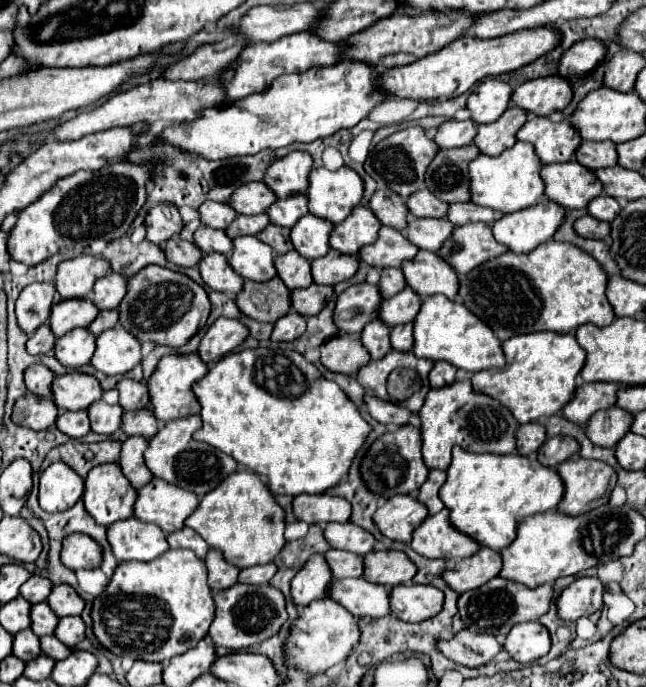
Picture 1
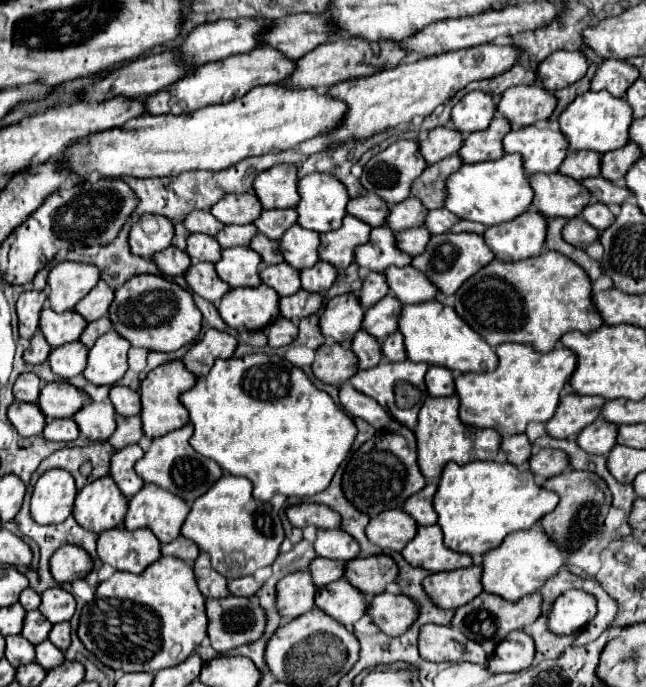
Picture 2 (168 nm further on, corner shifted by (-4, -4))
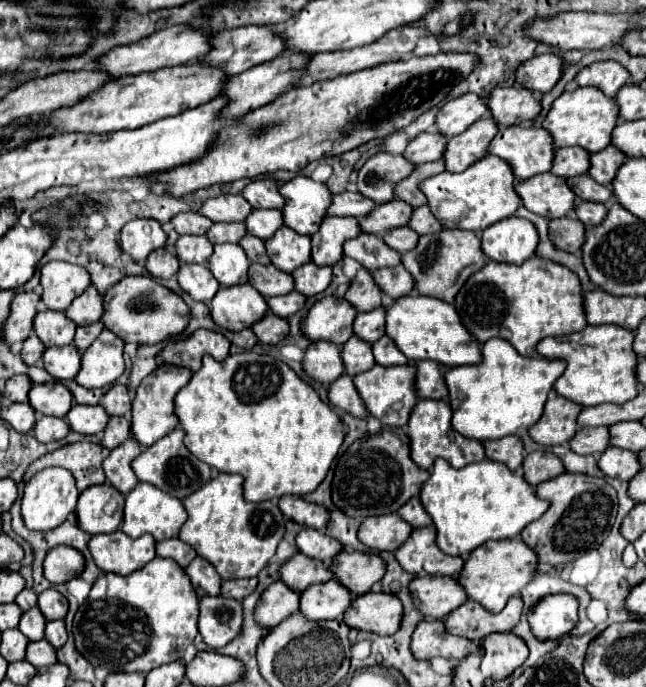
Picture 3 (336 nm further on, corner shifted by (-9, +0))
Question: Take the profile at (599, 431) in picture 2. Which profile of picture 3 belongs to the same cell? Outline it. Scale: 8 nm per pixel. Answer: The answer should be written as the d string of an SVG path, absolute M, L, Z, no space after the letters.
M579 428L571 438L571 450L577 454L593 454L599 456L609 446L609 428Z

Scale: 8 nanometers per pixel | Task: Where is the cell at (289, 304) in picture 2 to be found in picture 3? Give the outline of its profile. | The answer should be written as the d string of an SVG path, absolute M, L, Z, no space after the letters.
M289 292L285 296L275 296L275 298L269 298L267 304L271 308L273 314L277 316L283 316L283 318L289 318L291 314L299 312L305 308L305 296L301 292Z

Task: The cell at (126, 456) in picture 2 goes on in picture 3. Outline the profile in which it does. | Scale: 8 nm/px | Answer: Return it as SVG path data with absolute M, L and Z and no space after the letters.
M129 438L103 460L103 470L107 482L115 486L121 494L129 494L137 486L137 476L131 470L131 462L141 454L141 444L135 438Z

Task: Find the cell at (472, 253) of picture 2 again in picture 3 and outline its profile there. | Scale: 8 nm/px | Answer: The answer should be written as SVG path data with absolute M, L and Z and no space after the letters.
M443 230L437 234L427 234L419 238L419 244L405 252L403 266L411 272L415 278L415 286L419 294L433 296L445 302L453 302L465 280L479 272L479 268L485 266L487 258L481 250L481 240L475 232L463 232L463 230Z

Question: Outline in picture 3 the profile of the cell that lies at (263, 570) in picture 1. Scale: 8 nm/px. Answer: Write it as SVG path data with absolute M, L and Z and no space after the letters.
M243 578L243 580L227 580L221 584L221 594L227 598L243 600L257 588L257 578Z

